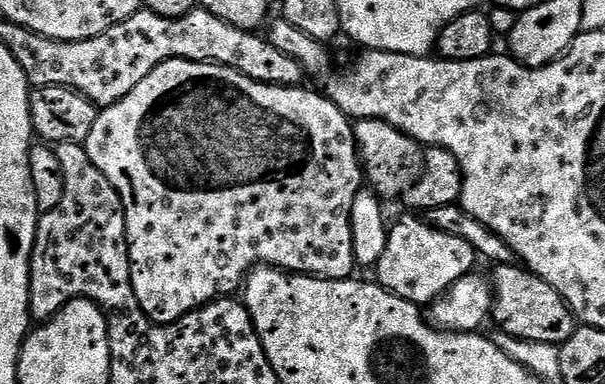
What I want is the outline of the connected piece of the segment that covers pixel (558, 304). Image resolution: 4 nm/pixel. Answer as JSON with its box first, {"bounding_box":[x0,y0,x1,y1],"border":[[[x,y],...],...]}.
{"bounding_box":[490,263,578,346],"border":[[[519,263],[495,265],[490,279],[494,289],[494,299],[492,301],[491,319],[496,320],[496,328],[499,331],[517,336],[519,340],[529,340],[530,342],[546,342],[557,346],[564,344],[574,334],[578,327],[576,315],[570,310],[570,306],[538,274],[528,271]]]}

